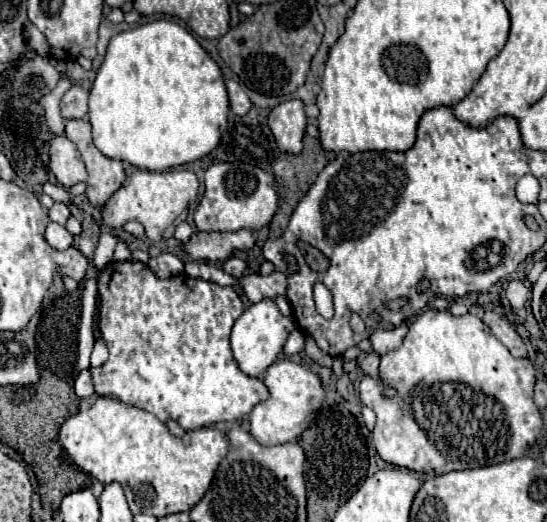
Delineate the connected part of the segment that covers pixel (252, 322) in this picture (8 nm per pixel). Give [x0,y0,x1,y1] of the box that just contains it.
[231,298,297,378]

